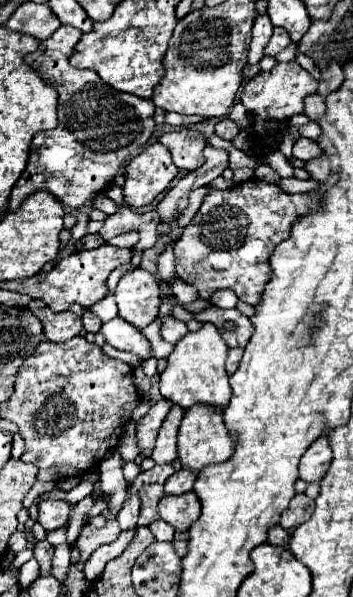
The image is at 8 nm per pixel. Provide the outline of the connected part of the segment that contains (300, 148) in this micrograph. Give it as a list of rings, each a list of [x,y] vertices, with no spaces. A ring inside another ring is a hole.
[[[298,138],[296,144],[294,144],[292,154],[294,154],[294,158],[300,158],[300,160],[312,160],[312,158],[322,156],[324,150],[318,146],[316,140],[310,140],[310,138]]]

